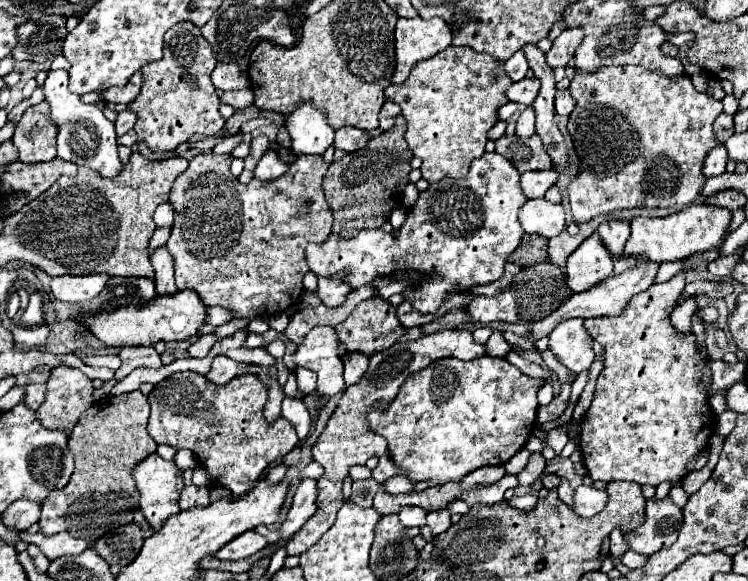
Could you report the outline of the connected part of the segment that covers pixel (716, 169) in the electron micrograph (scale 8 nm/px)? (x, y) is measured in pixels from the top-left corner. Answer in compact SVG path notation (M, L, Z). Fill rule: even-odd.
M718 145L718 147L714 147L714 151L710 151L710 155L706 155L702 173L706 177L722 175L726 171L726 161L728 161L728 151L724 145Z

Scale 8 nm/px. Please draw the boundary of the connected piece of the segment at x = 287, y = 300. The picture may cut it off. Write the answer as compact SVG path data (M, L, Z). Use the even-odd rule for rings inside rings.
M200 153L196 155L188 169L184 171L184 175L178 175L172 191L170 191L170 199L168 203L174 207L174 225L172 225L172 233L170 239L166 243L172 259L174 259L174 271L176 271L176 287L180 291L190 289L196 291L198 297L202 299L202 303L208 305L218 305L224 307L232 313L232 319L256 319L256 317L264 317L264 315L276 315L286 311L290 305L298 303L302 297L302 277L308 271L306 265L306 257L304 257L304 249L308 243L322 243L326 239L326 235L332 229L332 213L328 209L328 203L324 199L324 191L322 191L322 179L324 173L328 169L328 163L324 163L324 159L320 155L300 155L290 169L286 171L286 175L274 179L274 181L260 181L260 179L252 179L248 185L242 185L232 173L230 173L230 155L214 155L214 153Z

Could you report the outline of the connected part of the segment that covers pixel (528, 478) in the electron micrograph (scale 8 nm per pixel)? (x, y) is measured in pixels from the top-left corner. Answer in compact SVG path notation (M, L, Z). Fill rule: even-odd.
M538 451L530 453L530 461L528 461L526 469L518 473L518 485L524 485L524 487L532 485L544 473L544 465L546 465L546 459L542 457L542 453L538 453Z

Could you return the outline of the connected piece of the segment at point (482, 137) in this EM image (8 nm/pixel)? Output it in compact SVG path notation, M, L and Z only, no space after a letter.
M446 47L434 57L420 61L410 77L402 85L386 87L386 99L400 105L402 115L406 117L406 141L410 151L422 159L422 177L428 183L440 181L444 175L448 177L464 177L470 169L472 159L482 157L484 145L488 141L488 131L498 123L498 109L508 103L506 89L510 87L510 77L504 71L504 65L498 63L492 55L474 51L472 47Z

